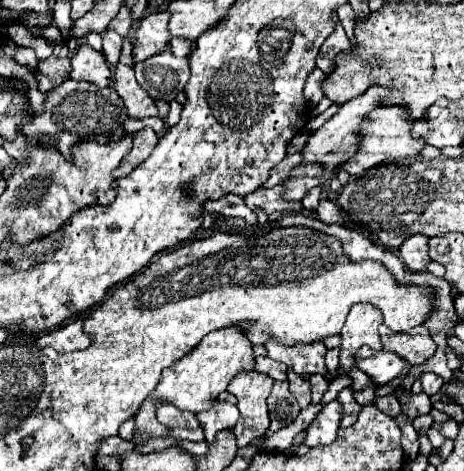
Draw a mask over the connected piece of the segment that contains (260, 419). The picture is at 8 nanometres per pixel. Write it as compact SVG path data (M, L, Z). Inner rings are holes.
M242 371L230 383L228 391L238 399L240 409L240 419L232 429L238 439L238 447L250 445L252 439L262 437L264 431L268 429L270 421L266 399L272 391L272 385L274 379L258 371Z

